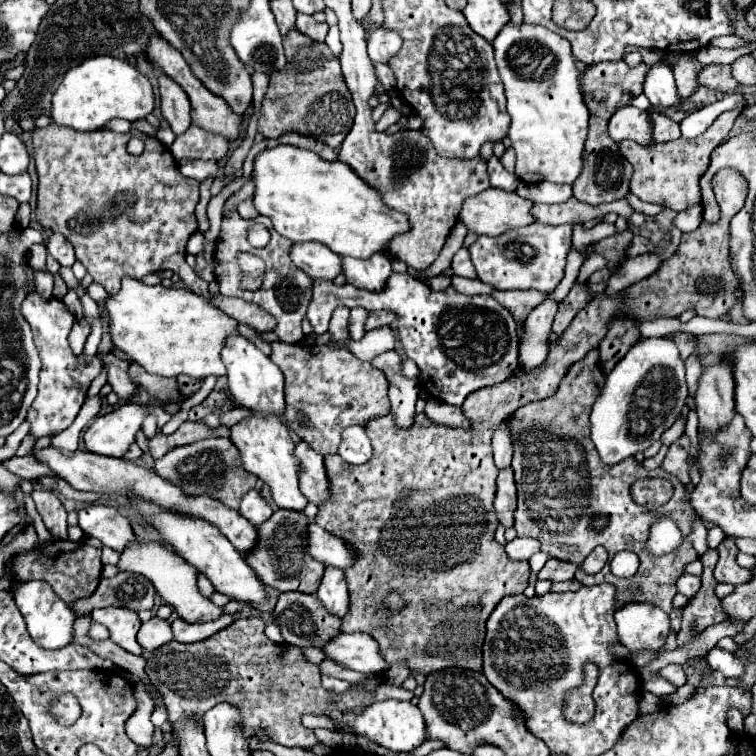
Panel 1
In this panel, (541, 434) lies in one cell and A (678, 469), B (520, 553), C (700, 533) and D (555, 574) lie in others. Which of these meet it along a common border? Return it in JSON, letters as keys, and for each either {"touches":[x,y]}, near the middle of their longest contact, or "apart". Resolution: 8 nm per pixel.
{"A":{"touches":[671,475]},"B":{"touches":[532,537]},"C":{"touches":[690,540]},"D":{"touches":[568,561]}}

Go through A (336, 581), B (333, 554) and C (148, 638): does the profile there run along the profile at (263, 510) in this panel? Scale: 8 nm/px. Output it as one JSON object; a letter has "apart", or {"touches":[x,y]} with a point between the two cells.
{"A":"apart","B":"apart","C":"apart"}

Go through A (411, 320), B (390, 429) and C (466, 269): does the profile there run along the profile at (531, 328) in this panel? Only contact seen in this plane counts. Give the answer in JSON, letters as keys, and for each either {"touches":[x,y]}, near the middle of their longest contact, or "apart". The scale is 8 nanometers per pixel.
{"A":{"touches":[517,355]},"B":{"touches":[539,365]},"C":"apart"}

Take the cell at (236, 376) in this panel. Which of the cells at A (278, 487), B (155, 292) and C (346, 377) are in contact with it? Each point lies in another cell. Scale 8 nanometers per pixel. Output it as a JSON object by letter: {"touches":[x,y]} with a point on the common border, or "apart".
{"A":{"touches":[264,416]},"B":{"touches":[222,350]},"C":{"touches":[283,381]}}

